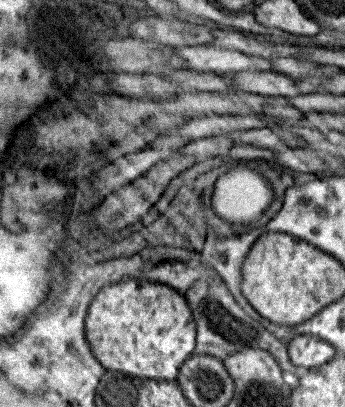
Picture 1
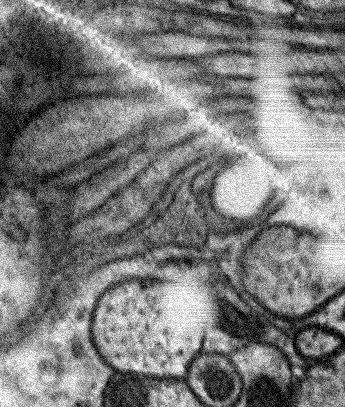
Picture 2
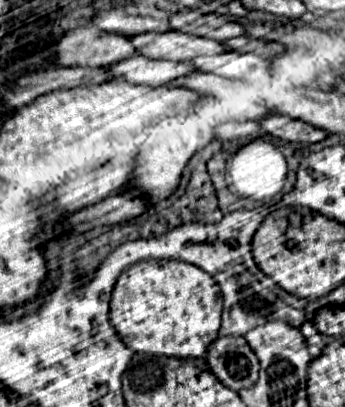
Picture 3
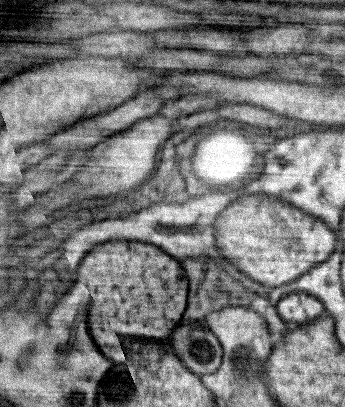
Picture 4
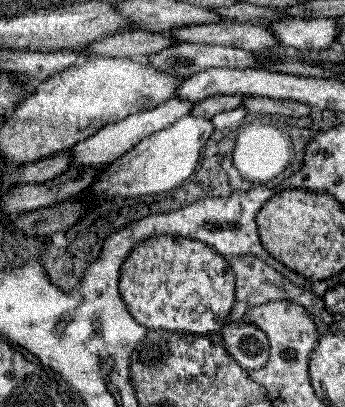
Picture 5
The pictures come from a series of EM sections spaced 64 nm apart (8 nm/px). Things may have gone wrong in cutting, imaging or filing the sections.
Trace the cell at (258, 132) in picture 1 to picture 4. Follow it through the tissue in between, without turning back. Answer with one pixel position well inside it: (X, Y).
(187, 105)

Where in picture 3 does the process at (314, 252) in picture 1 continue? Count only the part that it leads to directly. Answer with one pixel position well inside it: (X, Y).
(307, 254)

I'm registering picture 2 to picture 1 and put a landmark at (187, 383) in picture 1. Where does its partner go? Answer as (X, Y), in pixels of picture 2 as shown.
(196, 381)

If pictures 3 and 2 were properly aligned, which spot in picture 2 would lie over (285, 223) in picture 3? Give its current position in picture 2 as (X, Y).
(268, 244)

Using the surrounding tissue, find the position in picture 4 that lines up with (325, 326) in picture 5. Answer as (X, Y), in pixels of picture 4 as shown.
(278, 334)

